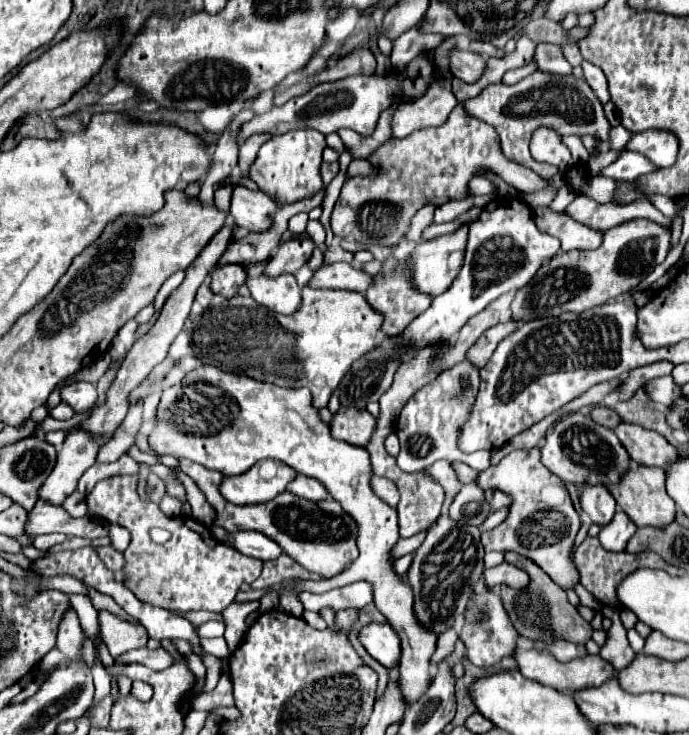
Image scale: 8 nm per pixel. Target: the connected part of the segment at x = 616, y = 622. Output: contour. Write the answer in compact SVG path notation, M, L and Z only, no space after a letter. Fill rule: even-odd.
M610 606L610 614L612 614L612 627L606 631L606 643L600 649L600 655L612 663L616 667L616 671L628 667L628 663L632 663L632 659L636 657L636 653L632 651L628 639L626 639L626 629L620 623L620 609Z

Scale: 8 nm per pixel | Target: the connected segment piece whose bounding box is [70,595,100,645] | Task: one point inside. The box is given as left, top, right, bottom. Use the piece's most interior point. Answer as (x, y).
(87, 613)

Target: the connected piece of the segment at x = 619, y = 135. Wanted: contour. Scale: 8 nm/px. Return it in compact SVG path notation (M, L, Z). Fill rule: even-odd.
M616 125L616 127L612 127L612 131L610 131L610 139L608 139L608 145L610 145L610 149L624 149L624 145L628 143L628 139L630 139L630 131L628 129L624 129L622 125Z

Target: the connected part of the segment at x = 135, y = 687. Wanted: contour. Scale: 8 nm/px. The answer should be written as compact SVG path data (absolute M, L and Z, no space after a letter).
M134 681L132 683L132 695L140 701L148 701L150 699L150 685L142 683L142 681Z

